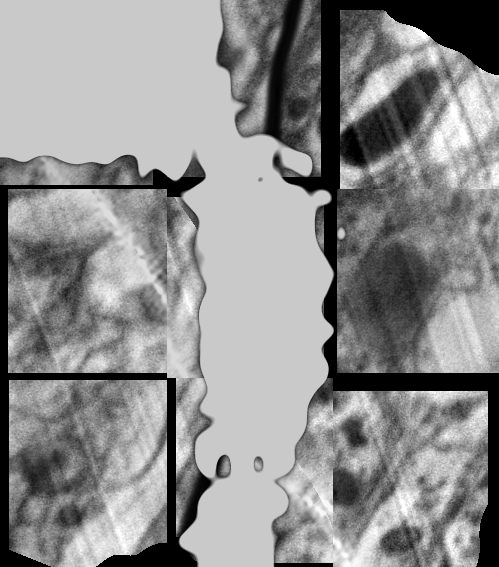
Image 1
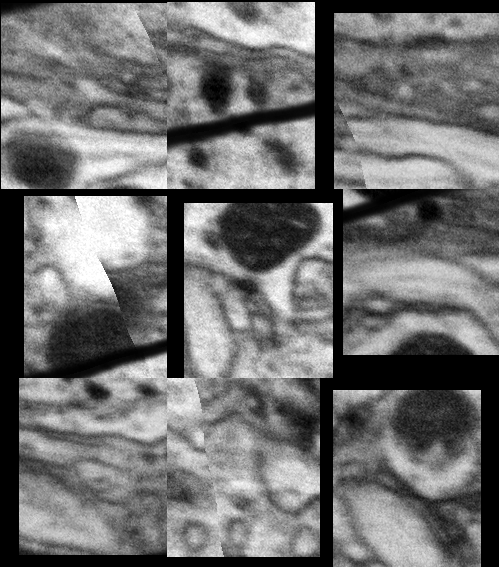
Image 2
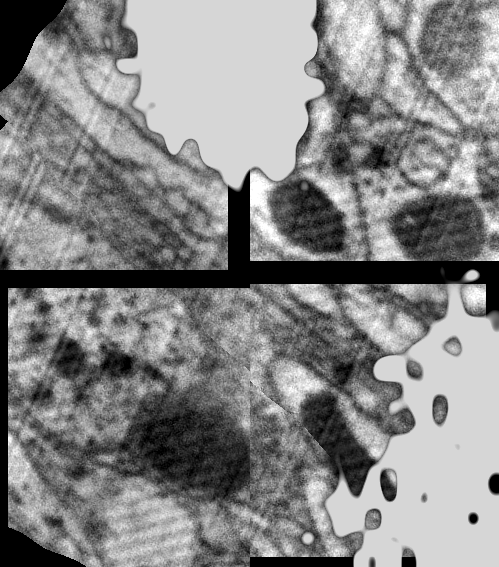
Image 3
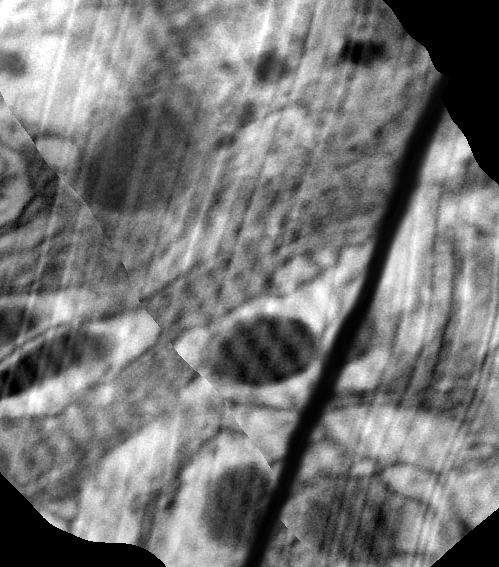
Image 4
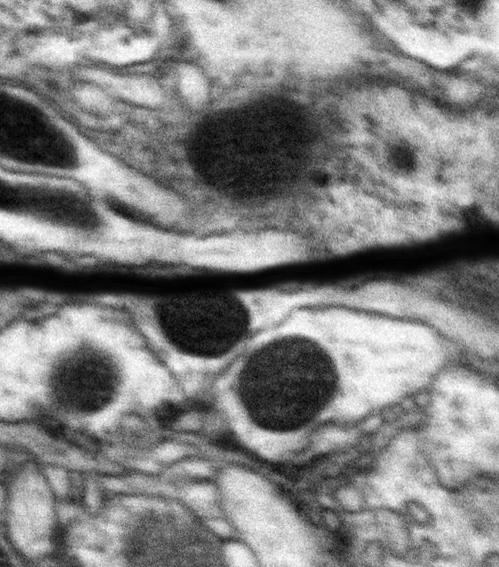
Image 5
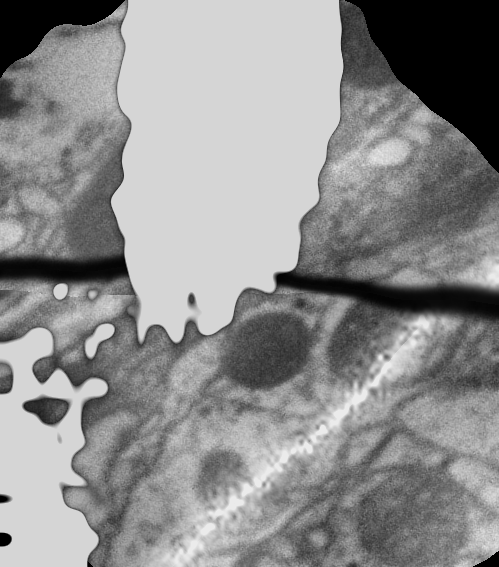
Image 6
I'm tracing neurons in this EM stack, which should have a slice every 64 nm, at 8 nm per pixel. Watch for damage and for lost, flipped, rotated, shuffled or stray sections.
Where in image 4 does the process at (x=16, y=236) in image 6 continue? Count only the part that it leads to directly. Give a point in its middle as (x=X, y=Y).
(x=47, y=225)

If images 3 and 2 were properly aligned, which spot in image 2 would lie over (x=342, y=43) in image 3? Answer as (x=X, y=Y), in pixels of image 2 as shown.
(x=411, y=528)

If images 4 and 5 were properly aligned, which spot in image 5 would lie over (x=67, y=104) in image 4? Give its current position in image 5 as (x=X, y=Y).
(x=231, y=51)

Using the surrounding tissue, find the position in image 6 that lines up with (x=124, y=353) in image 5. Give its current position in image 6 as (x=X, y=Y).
(x=228, y=428)

